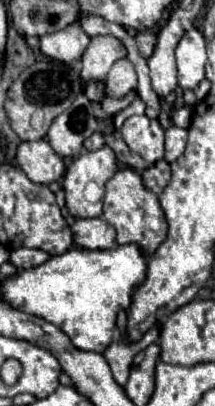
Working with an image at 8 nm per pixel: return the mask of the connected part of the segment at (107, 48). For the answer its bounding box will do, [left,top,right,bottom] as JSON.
[81,35,127,81]

